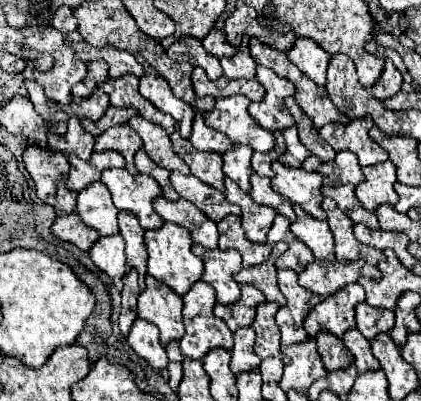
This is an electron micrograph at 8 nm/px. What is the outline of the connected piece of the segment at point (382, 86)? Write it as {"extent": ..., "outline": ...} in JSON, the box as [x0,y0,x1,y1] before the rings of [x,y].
{"extent":[370,61,402,101],"outline":[[[386,61],[386,67],[382,71],[382,77],[380,81],[370,89],[372,95],[378,99],[378,101],[386,101],[390,97],[394,97],[394,93],[400,91],[400,85],[402,85],[402,75],[400,71],[394,67],[392,61]]]}

